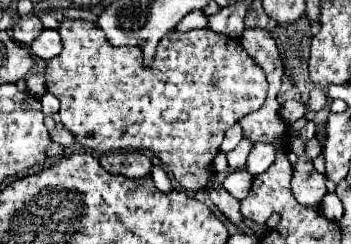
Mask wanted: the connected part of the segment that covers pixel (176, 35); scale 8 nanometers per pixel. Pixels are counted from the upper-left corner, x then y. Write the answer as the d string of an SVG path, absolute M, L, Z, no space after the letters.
M66 20L58 28L58 32L62 36L62 46L64 48L58 54L58 58L52 58L52 60L46 62L46 72L44 74L46 74L48 92L52 92L60 100L60 120L62 120L64 128L74 134L76 142L80 142L82 146L88 146L88 148L92 148L96 152L114 152L114 150L122 150L122 148L138 148L138 150L148 148L164 164L164 168L168 168L174 174L174 178L182 184L184 190L198 192L198 190L202 190L206 186L206 182L212 178L208 168L212 166L212 160L220 150L224 132L232 124L236 124L242 116L258 110L262 106L262 102L266 100L268 82L266 82L266 76L262 74L260 66L256 66L256 62L252 62L252 58L248 58L248 54L242 50L238 40L226 38L224 34L212 34L210 30L190 30L190 32L170 30L170 34L166 34L166 38L162 38L162 42L158 44L152 70L146 70L142 66L142 50L138 50L136 46L118 46L118 48L110 46L108 40L104 38L104 32L98 26L94 26L94 24L86 22L86 20Z

